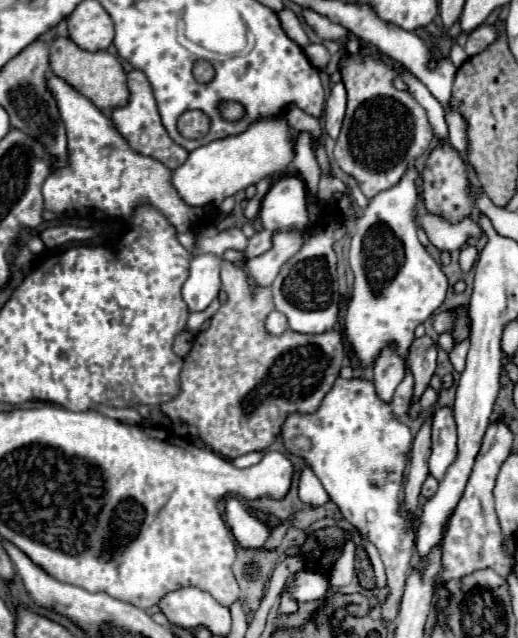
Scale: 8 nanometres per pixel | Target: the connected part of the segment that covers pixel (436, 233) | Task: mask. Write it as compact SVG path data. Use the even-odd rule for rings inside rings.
M424 214L424 216L416 216L416 222L426 232L428 240L442 252L460 250L470 236L482 234L482 230L470 218L464 218L462 222L450 224L440 216Z

